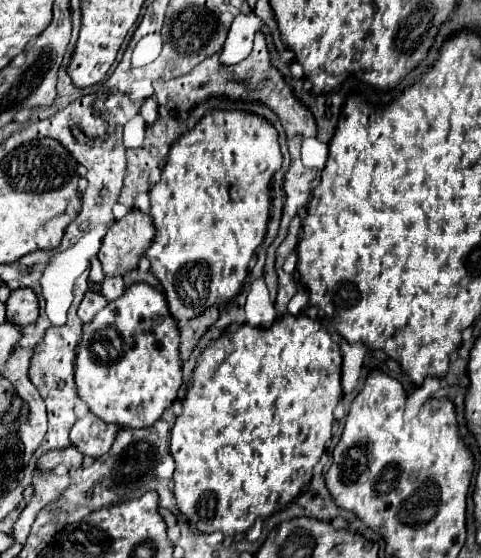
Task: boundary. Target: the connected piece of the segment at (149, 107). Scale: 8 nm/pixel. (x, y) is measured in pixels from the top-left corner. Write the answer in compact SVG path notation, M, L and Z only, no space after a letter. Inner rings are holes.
M147 98L147 100L143 102L139 114L143 116L145 124L153 124L153 122L157 120L157 116L159 116L159 114L157 114L157 102L155 102L153 98Z

